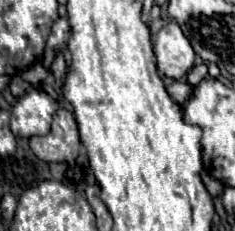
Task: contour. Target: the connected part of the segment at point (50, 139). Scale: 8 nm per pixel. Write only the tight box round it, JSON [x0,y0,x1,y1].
[30,108,81,167]

